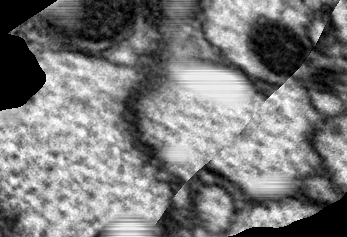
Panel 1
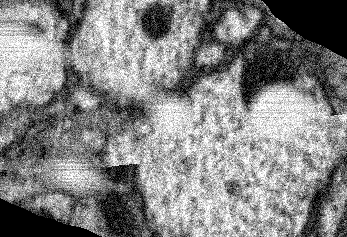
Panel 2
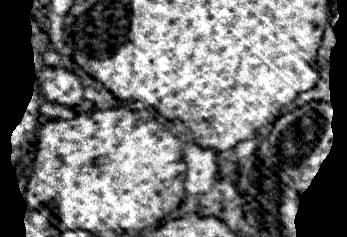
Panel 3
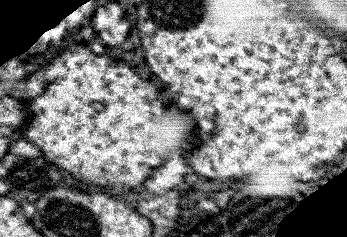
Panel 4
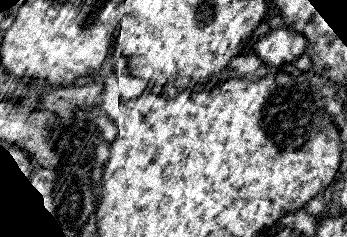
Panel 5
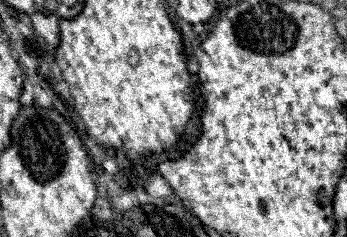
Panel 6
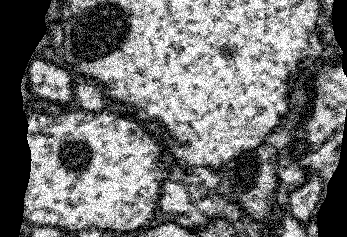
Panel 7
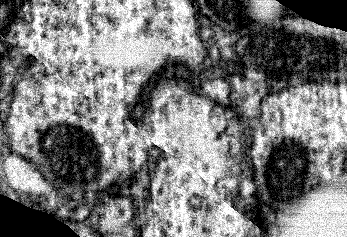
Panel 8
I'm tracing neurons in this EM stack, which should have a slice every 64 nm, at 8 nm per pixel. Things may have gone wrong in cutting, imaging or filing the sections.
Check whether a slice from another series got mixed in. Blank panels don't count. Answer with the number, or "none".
none

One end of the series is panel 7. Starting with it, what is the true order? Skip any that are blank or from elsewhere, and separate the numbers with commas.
7, 2, 5, 3, 4, 8, 1, 6

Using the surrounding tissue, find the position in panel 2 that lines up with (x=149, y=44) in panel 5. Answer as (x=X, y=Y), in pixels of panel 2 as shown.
(x=114, y=75)

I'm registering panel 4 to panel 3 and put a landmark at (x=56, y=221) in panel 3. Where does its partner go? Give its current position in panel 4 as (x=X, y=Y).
(x=17, y=123)

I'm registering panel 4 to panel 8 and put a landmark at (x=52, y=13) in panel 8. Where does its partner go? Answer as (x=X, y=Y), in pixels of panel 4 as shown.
(x=291, y=39)

